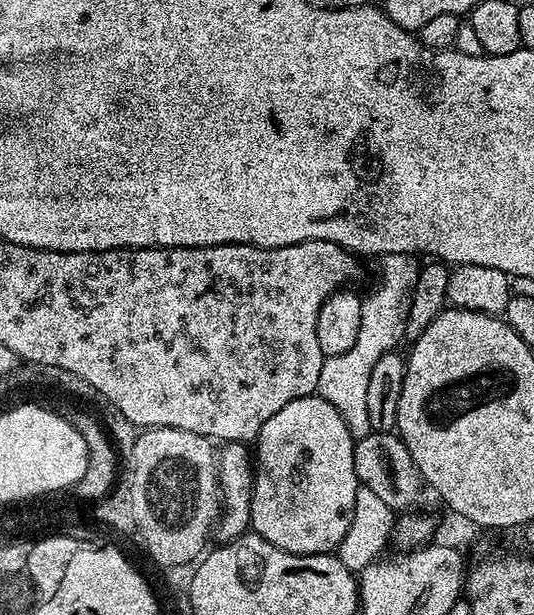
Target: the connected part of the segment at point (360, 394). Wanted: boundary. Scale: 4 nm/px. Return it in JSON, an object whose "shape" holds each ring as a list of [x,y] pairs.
{"shape":[[[387,253],[380,261],[381,282],[377,290],[361,302],[359,335],[355,344],[348,351],[343,351],[343,355],[326,357],[317,384],[317,393],[335,407],[354,439],[363,438],[371,432],[367,419],[367,383],[371,379],[371,370],[379,359],[383,359],[383,355],[394,352],[397,344],[403,341],[411,295],[421,274],[418,258],[412,253]]]}

